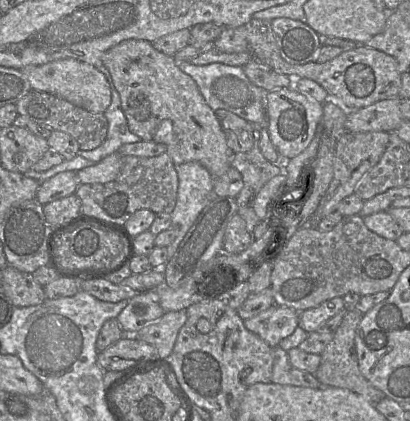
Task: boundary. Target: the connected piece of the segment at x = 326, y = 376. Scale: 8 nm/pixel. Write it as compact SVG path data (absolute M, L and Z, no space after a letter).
M352 307L346 309L346 313L339 327L334 332L334 338L326 347L321 356L320 365L315 373L322 387L336 387L348 389L351 392L363 396L369 402L376 404L386 397L379 389L376 389L360 372L355 352L355 335L362 319L359 311Z

